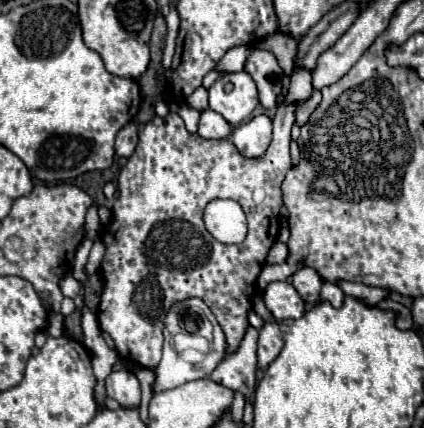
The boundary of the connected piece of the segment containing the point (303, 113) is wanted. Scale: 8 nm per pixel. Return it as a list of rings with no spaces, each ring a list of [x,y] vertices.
[[[314,90],[312,92],[312,98],[304,104],[304,106],[300,106],[298,108],[298,120],[296,120],[296,124],[302,128],[306,122],[308,122],[308,118],[310,118],[310,114],[318,108],[318,104],[320,104],[320,100],[322,100],[322,94],[320,94],[320,90]]]

